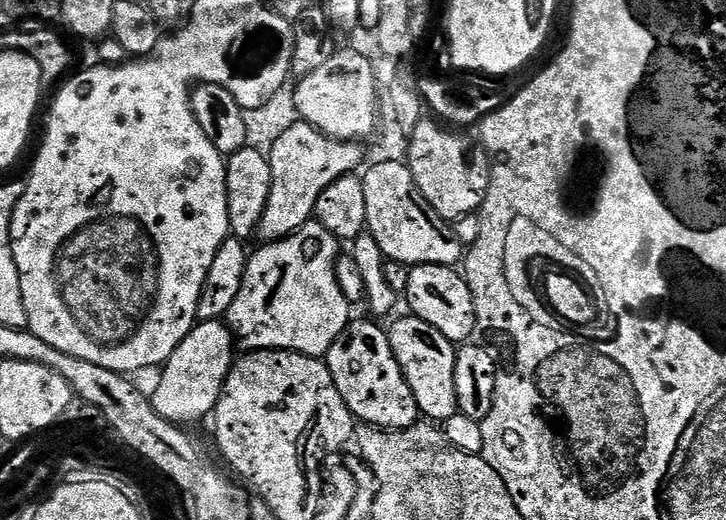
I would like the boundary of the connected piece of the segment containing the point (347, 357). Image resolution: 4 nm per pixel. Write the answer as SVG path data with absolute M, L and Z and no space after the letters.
M353 319L346 330L342 330L334 346L330 346L326 363L334 378L334 386L338 386L338 394L342 394L357 421L385 430L408 428L421 419L418 402L391 348L389 333L380 329L375 319L367 319Z

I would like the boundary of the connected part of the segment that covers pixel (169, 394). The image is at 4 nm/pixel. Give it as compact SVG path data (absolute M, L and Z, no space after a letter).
M223 319L197 323L159 373L160 385L150 396L156 413L179 426L189 426L203 416L211 417L238 356L235 343L233 329Z

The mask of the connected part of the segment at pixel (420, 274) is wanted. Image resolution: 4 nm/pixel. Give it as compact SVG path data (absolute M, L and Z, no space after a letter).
M417 264L408 273L406 299L411 315L428 322L446 338L455 342L468 342L477 335L476 299L468 281L455 267L447 264Z

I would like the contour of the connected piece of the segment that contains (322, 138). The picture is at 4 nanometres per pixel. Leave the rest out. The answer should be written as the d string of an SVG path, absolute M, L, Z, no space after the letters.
M305 122L296 123L286 130L270 147L272 190L260 219L258 236L261 236L261 241L281 240L309 223L326 186L338 182L338 178L361 171L360 163L364 164L366 160L363 146L354 140L336 140Z

